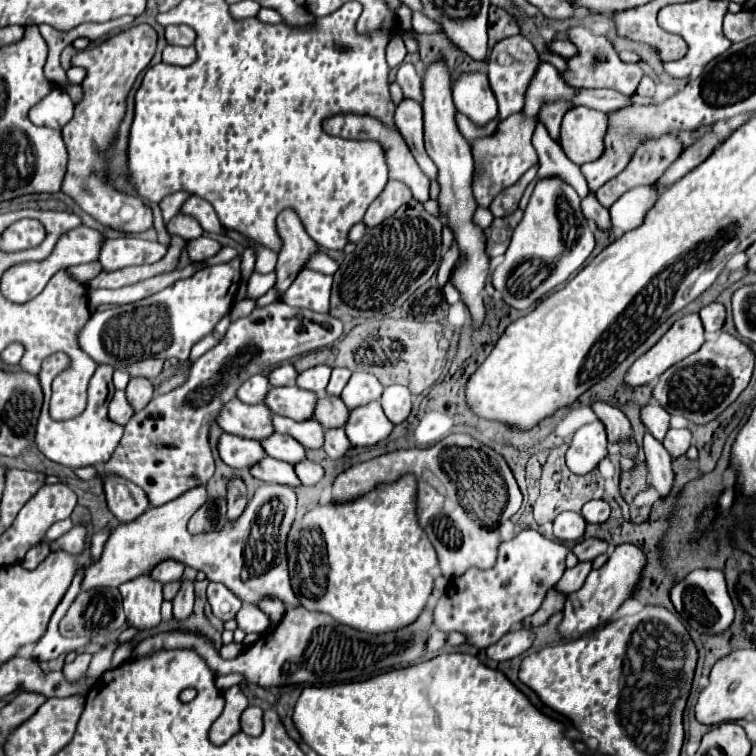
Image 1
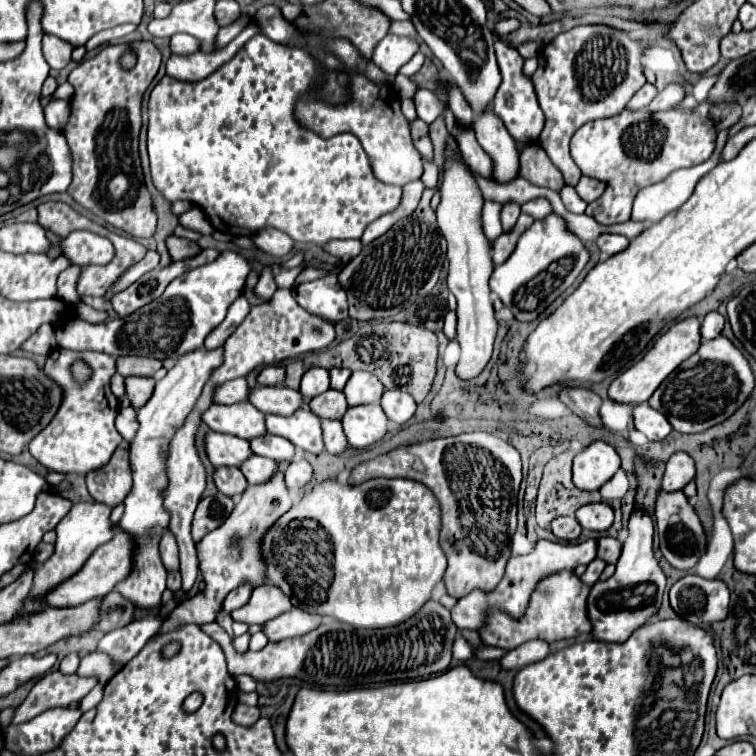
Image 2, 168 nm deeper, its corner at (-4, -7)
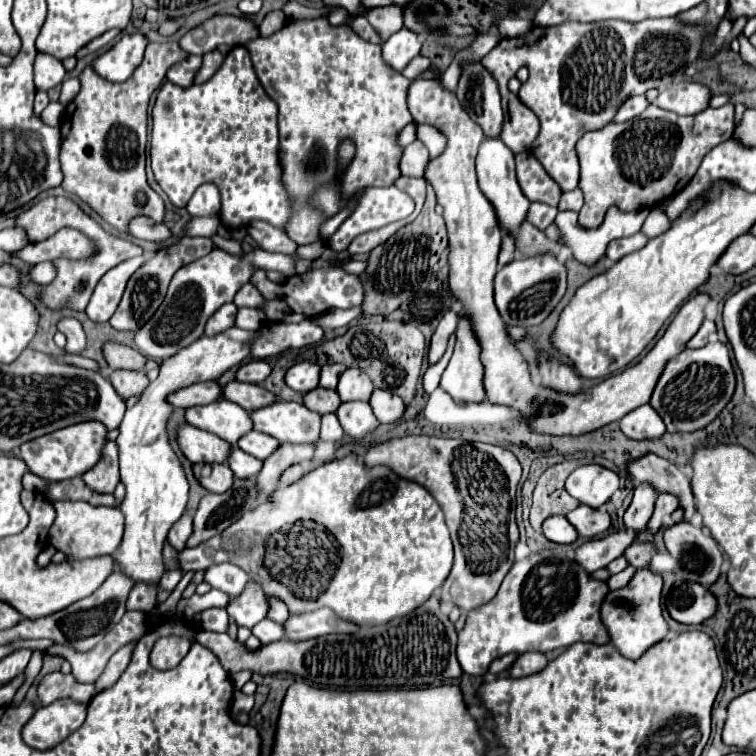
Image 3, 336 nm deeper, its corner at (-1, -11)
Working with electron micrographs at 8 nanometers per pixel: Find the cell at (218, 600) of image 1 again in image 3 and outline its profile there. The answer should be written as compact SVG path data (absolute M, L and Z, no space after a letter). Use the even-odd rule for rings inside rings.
M220 563L220 565L206 569L204 581L210 583L214 589L224 591L230 599L236 599L246 589L250 577L240 567L236 567L232 563Z

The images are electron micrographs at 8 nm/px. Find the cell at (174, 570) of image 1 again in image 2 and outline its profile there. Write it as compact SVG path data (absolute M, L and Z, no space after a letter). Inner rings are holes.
M167 531L167 535L163 535L163 539L161 539L161 561L167 571L179 569L177 543L175 543L175 535L171 531Z

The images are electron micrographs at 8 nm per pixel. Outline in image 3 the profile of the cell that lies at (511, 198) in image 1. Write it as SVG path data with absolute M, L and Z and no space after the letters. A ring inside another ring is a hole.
M508 233L502 237L500 252L498 255L498 268L504 267L506 263L510 263L514 259L514 237L510 237Z

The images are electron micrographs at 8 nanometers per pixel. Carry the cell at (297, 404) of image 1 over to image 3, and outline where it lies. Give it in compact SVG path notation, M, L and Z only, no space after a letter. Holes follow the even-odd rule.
M240 381L228 383L224 387L224 397L228 401L238 403L240 407L244 407L250 413L276 403L276 395L270 393L268 389L264 389L262 385L250 385L250 383L240 383Z

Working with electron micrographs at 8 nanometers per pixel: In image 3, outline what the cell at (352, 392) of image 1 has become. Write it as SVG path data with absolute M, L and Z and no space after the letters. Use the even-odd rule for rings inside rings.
M346 369L344 375L340 377L336 391L342 401L370 401L374 385L372 379L364 375L364 371Z

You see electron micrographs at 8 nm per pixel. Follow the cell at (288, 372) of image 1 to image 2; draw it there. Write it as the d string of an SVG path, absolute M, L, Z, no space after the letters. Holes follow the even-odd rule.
M271 365L265 367L259 375L257 375L257 383L259 385L283 385L285 379L285 369L281 365Z

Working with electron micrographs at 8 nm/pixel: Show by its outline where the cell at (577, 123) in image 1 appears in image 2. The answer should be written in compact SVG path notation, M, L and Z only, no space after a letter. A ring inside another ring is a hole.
M625 109L615 117L585 123L575 131L571 139L571 157L579 165L583 175L607 183L607 191L603 191L599 199L589 203L585 213L601 225L629 221L633 199L639 189L663 181L671 171L705 163L715 151L715 139L715 121L701 113L649 113ZM627 127L629 153L625 147Z

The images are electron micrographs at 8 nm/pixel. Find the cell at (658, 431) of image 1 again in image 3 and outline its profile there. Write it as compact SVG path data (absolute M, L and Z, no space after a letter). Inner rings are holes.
M650 405L638 407L636 411L630 411L624 419L620 419L620 429L630 439L656 439L666 433L664 421L656 411L652 411Z

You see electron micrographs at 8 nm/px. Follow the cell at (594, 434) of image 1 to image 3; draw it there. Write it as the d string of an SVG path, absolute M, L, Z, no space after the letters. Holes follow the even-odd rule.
M582 465L566 479L566 491L580 503L592 507L602 507L618 487L618 473L602 465Z

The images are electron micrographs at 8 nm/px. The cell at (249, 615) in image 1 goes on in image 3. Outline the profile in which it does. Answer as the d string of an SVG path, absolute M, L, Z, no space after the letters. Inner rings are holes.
M328 609L290 615L288 621L284 623L286 639L296 643L320 637L320 635L328 635L328 633L352 633L356 629L358 627L352 627L352 623L344 623L342 619L336 619L336 615L332 615L332 611Z

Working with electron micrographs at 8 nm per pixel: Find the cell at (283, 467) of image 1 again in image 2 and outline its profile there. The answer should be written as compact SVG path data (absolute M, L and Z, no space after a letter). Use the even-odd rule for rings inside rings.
M251 455L247 461L241 463L241 473L245 475L247 483L257 485L257 483L265 483L267 479L273 477L277 465L275 461L267 459L267 457L259 457L259 455Z

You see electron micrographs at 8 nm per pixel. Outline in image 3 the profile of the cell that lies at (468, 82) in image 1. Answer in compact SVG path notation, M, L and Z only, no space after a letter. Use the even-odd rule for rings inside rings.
M486 137L480 143L480 149L478 149L476 171L478 171L478 185L480 185L482 193L494 205L498 221L502 223L502 229L508 231L508 233L514 233L516 227L520 227L520 223L524 221L528 205L530 205L530 201L526 199L526 195L522 193L522 189L520 189L520 185L516 181L514 153L508 147L504 147L504 143L502 143L500 137Z

